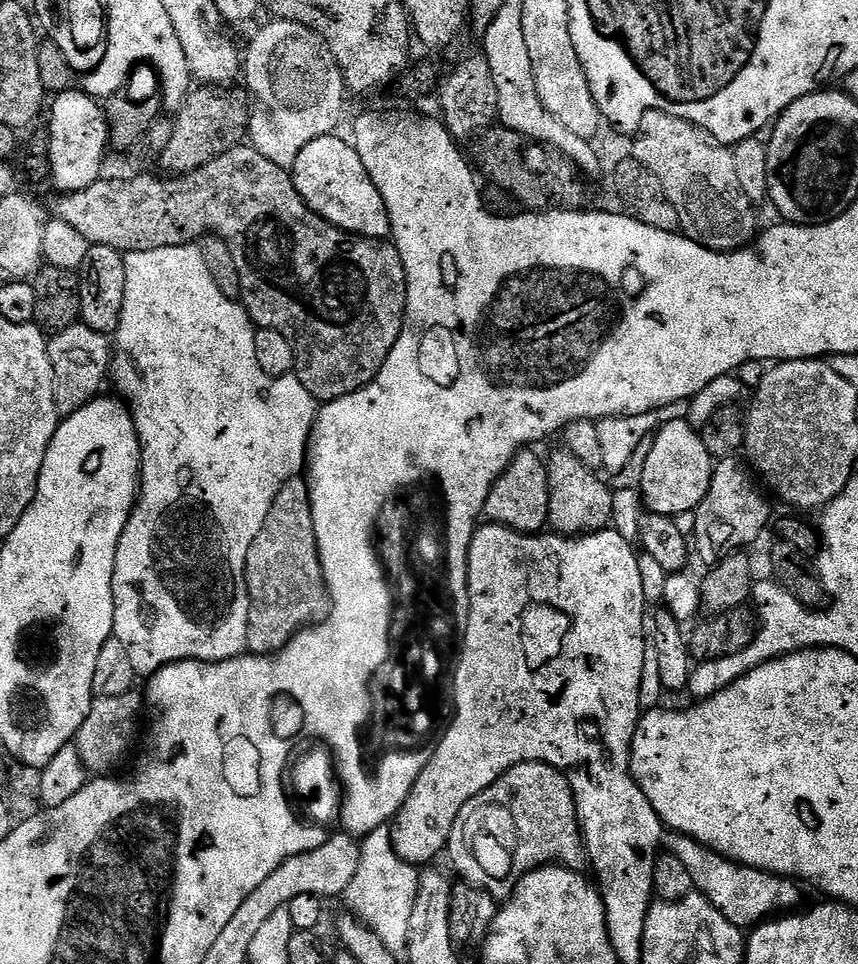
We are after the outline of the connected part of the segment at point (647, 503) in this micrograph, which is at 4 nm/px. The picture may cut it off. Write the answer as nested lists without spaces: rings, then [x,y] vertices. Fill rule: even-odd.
[[[668,420],[665,424],[663,421],[657,427],[647,445],[648,457],[640,472],[638,489],[643,507],[663,516],[676,517],[686,511],[696,511],[702,498],[706,498],[706,490],[710,490],[714,457],[706,450],[703,435],[684,420]]]

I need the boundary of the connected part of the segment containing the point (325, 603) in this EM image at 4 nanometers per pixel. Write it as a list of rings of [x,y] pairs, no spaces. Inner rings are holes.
[[[293,478],[286,482],[286,486],[282,486],[282,490],[278,490],[278,498],[274,498],[274,506],[270,506],[270,514],[266,514],[266,526],[262,526],[262,534],[254,538],[250,554],[246,554],[244,577],[250,602],[247,646],[249,653],[271,656],[280,652],[303,628],[321,624],[331,614],[332,596],[328,593],[328,578],[322,570],[318,538],[314,534],[312,492],[308,489],[307,479]]]

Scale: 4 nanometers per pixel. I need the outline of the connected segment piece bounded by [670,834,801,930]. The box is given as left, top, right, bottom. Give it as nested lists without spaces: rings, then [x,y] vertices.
[[[679,834],[671,837],[670,852],[675,855],[693,879],[694,889],[706,897],[722,915],[741,930],[751,930],[769,918],[791,913],[799,909],[801,885],[795,879],[776,876],[766,870],[735,864],[730,858],[709,848],[703,848],[696,840]]]

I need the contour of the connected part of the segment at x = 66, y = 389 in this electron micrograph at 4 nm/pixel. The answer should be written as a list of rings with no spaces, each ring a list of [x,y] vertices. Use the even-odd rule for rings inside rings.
[[[83,322],[71,324],[48,341],[50,366],[54,366],[54,398],[61,417],[74,414],[101,395],[104,379],[109,379],[114,363],[114,344],[109,337],[87,328]]]

